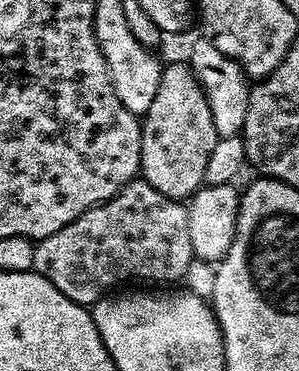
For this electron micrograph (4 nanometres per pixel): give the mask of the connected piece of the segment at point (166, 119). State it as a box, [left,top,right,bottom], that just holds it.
[140,63,219,201]

